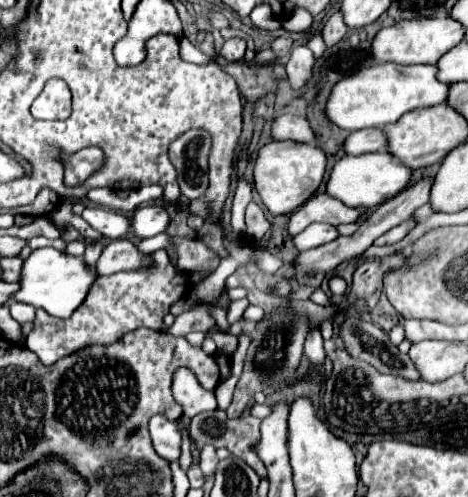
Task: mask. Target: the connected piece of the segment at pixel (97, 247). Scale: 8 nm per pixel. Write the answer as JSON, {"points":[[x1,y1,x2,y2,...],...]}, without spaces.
{"points":[[89,243,85,249,85,255,83,255,83,261,87,261,87,265,93,267,101,255,101,249,103,249,103,243]]}

